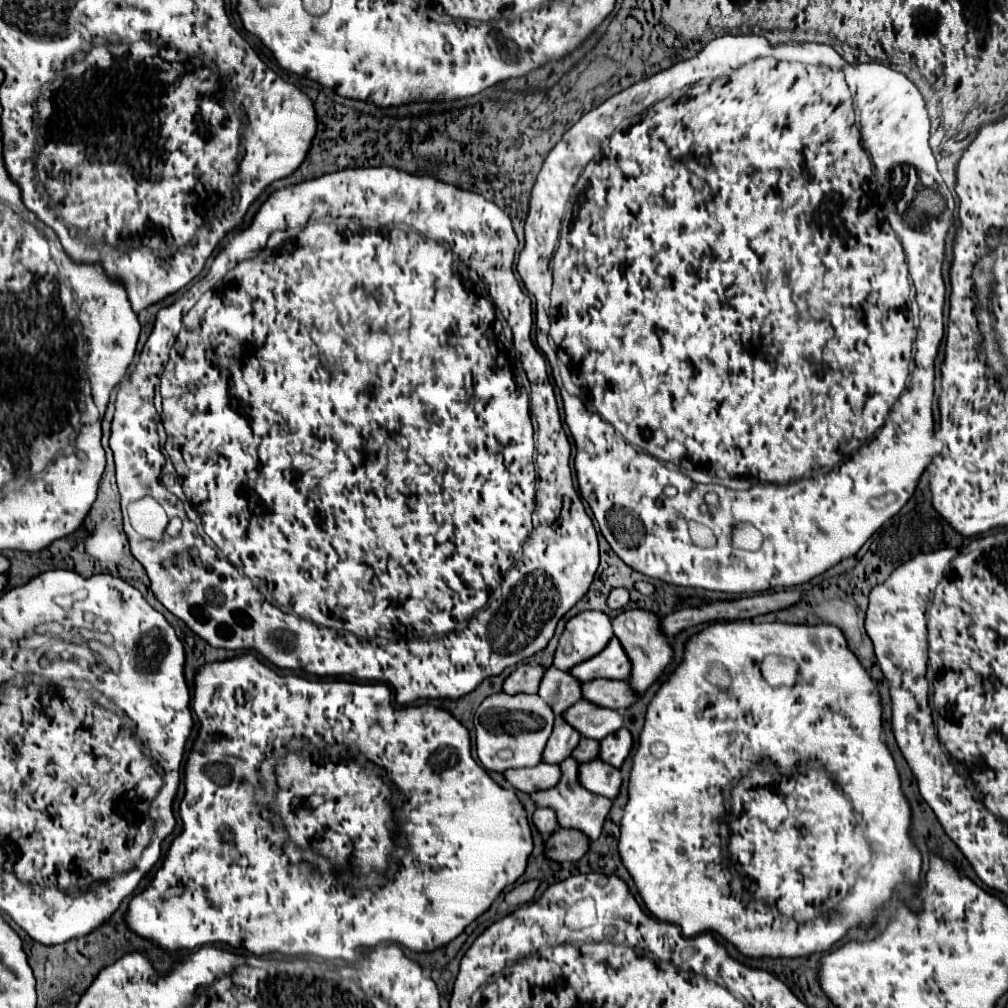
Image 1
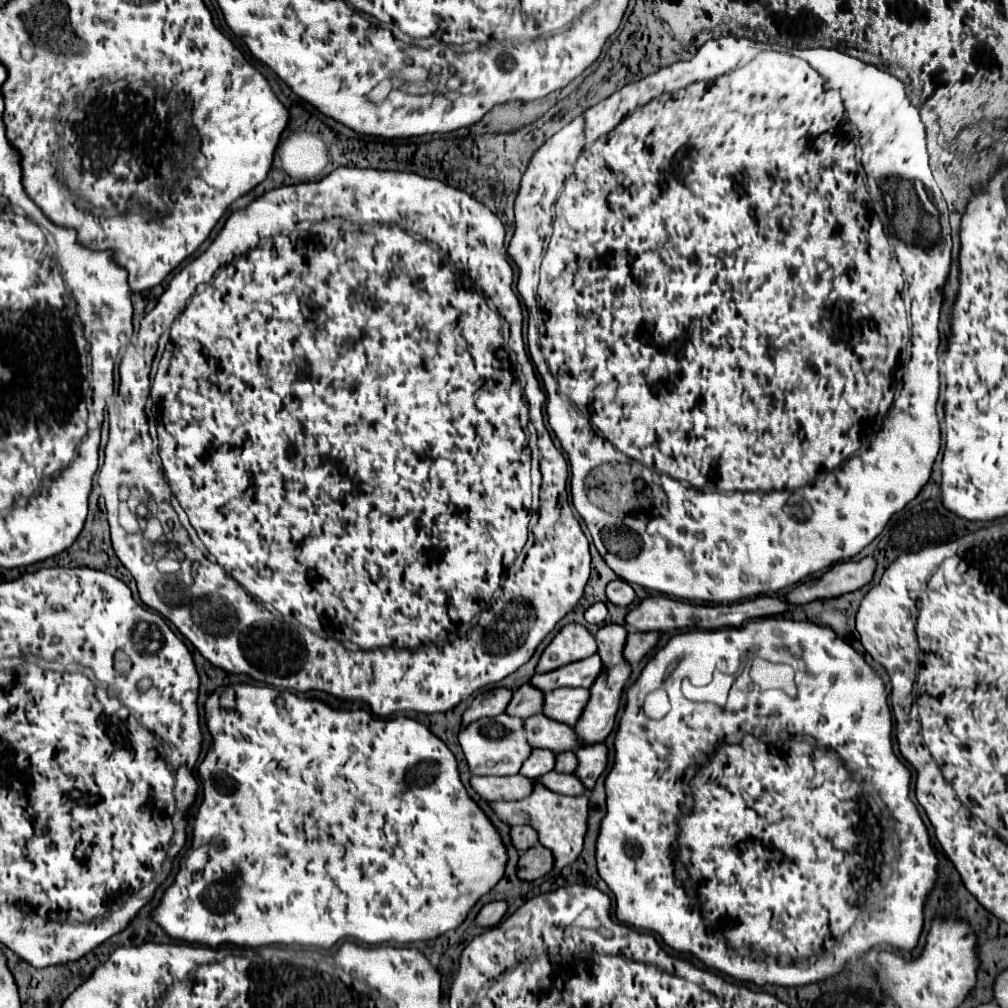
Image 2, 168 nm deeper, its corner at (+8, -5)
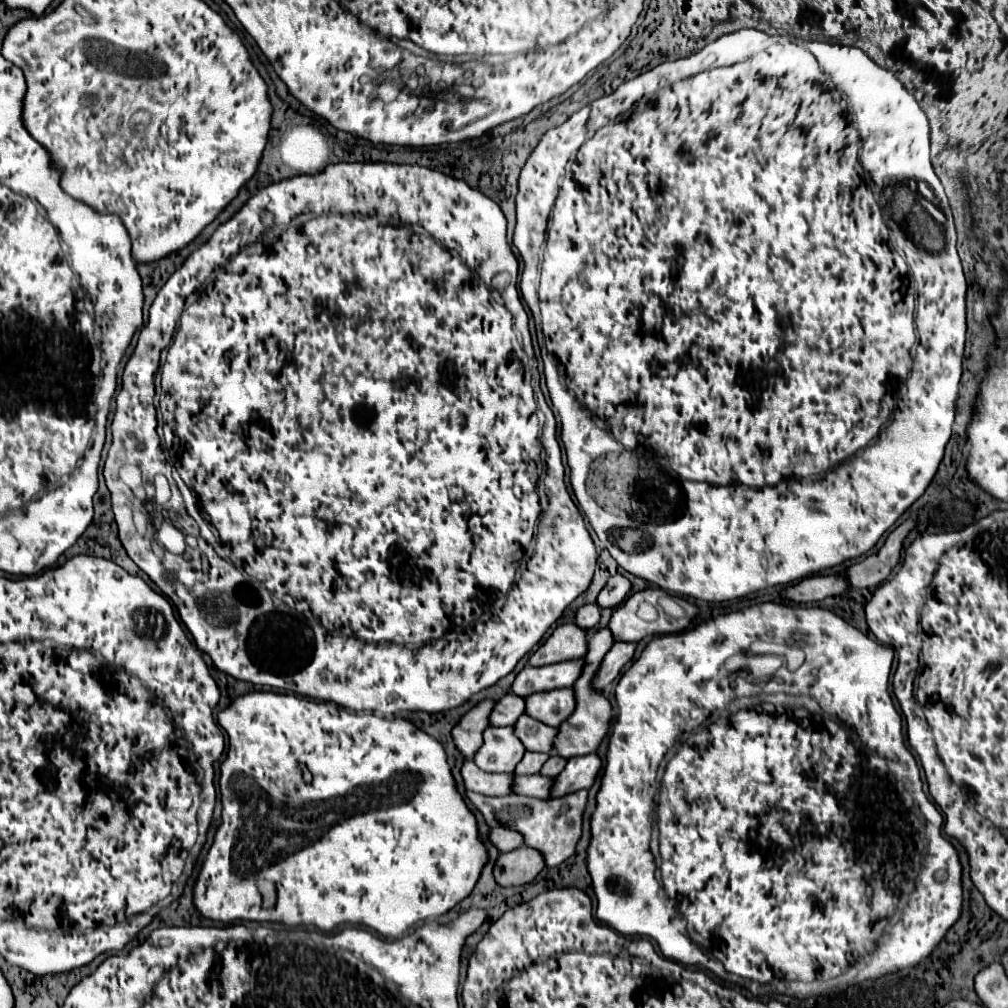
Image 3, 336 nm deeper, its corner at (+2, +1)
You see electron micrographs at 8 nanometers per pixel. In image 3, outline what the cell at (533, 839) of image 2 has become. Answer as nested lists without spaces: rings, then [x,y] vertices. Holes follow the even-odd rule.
[[[495,827],[489,831],[489,841],[499,849],[499,851],[513,851],[517,847],[523,845],[521,841],[521,835],[517,831],[511,831],[511,829],[505,829],[505,827]]]

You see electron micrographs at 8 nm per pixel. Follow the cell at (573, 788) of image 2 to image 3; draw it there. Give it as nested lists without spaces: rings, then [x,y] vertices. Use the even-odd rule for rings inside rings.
[[[525,775],[513,777],[511,793],[523,795],[523,797],[535,797],[535,799],[547,799],[549,797],[549,785],[553,785],[553,779],[541,777],[541,775]]]

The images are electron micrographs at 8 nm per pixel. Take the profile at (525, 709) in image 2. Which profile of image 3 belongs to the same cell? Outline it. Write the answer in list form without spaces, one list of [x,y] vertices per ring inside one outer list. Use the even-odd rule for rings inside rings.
[[[507,693],[493,707],[493,711],[489,715],[489,727],[507,727],[507,725],[513,725],[523,711],[525,711],[525,699],[517,697],[515,693]]]

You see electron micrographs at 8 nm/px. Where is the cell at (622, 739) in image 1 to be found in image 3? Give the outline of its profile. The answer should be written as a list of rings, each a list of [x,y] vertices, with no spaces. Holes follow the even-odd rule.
[[[595,753],[569,759],[565,769],[553,781],[549,797],[553,799],[553,797],[563,797],[567,793],[579,791],[579,789],[589,789],[599,769],[601,769],[601,759]]]

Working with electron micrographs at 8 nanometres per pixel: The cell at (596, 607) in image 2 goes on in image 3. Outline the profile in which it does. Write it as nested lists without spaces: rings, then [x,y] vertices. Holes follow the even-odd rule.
[[[589,603],[589,605],[583,605],[577,609],[577,613],[575,613],[577,627],[587,631],[587,629],[593,629],[597,623],[599,623],[599,607],[595,603]]]

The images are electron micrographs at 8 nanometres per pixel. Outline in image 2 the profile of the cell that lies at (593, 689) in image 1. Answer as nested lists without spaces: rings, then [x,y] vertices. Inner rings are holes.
[[[555,689],[551,693],[545,693],[545,707],[543,713],[555,721],[567,723],[571,727],[575,727],[575,723],[579,721],[579,717],[583,715],[583,709],[587,707],[591,697],[589,689]]]

